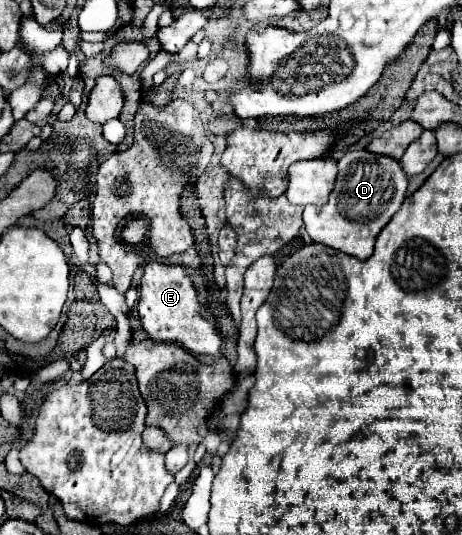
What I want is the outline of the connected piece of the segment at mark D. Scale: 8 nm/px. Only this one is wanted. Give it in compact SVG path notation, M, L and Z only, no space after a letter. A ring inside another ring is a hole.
M348 151L338 161L338 177L334 191L324 207L308 205L304 207L304 227L314 243L322 243L326 247L332 247L340 253L346 253L356 259L368 259L368 255L374 253L374 243L384 225L394 217L394 213L400 209L404 197L406 197L406 185L408 179L404 179L404 171L400 171L398 161L388 159L384 155L372 155L368 151Z

